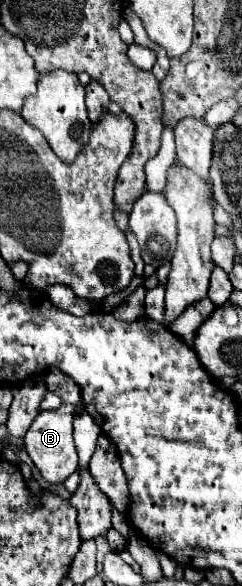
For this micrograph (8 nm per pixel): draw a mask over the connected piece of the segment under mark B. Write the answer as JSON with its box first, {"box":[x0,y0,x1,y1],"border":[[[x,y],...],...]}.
{"box":[24,404,78,484],"border":[[[64,404],[58,410],[42,410],[24,436],[24,448],[46,482],[62,484],[72,472],[76,472],[78,454],[72,440],[72,406]]]}

